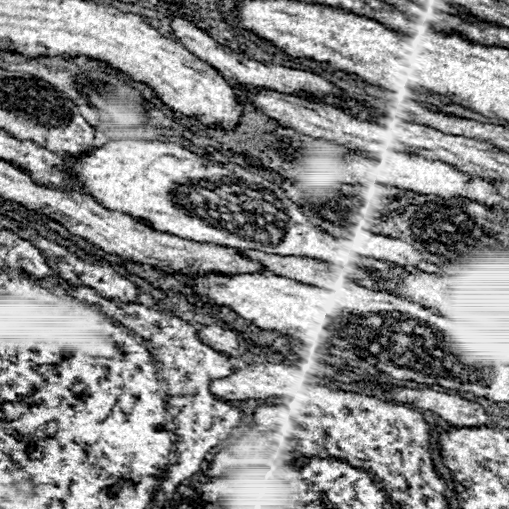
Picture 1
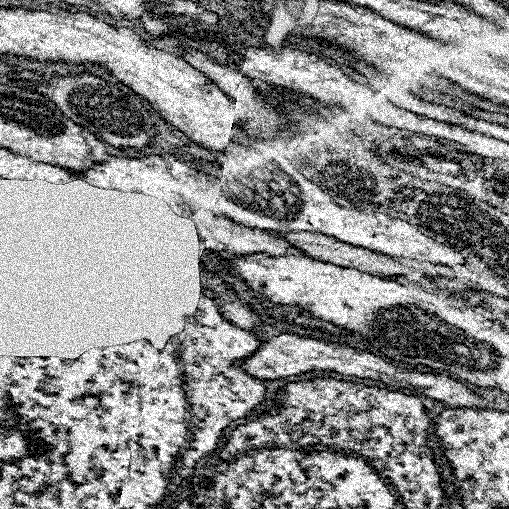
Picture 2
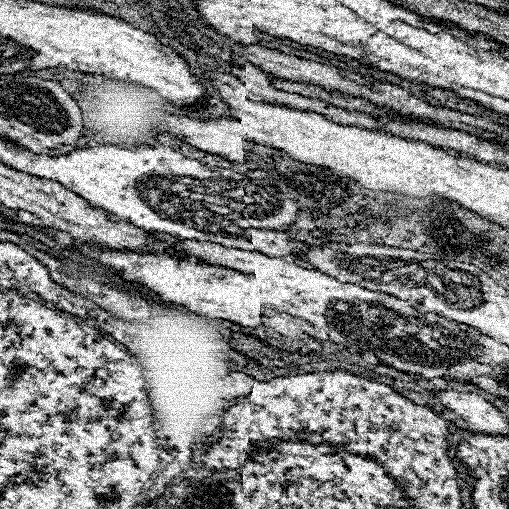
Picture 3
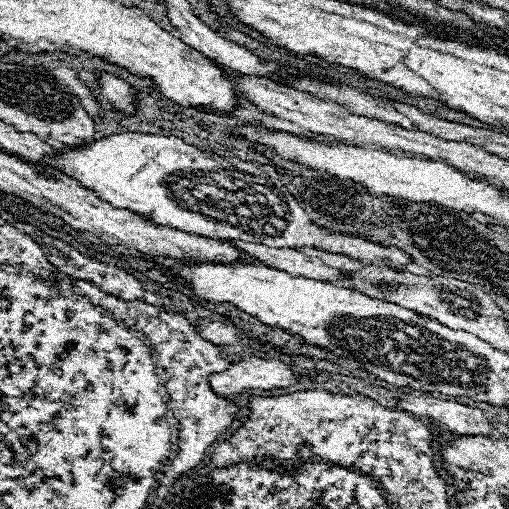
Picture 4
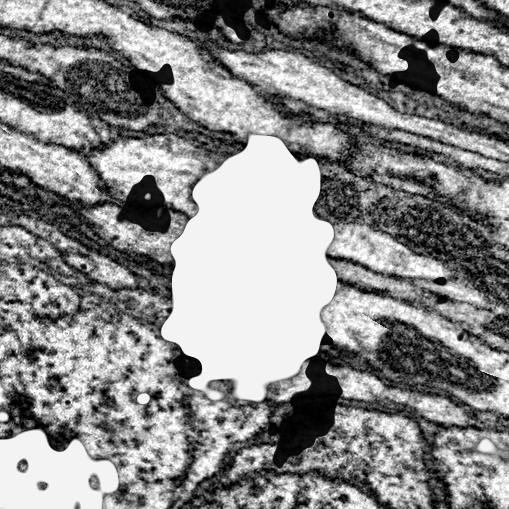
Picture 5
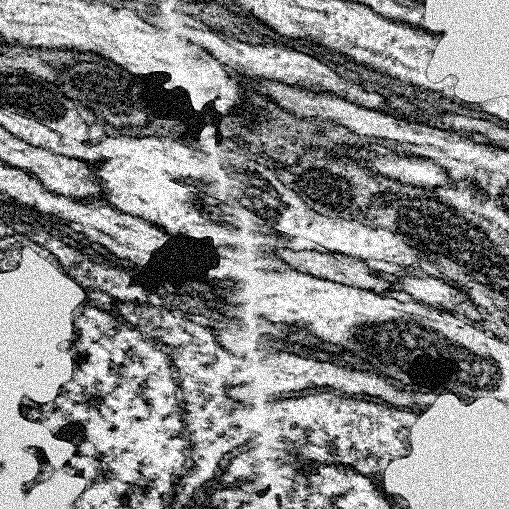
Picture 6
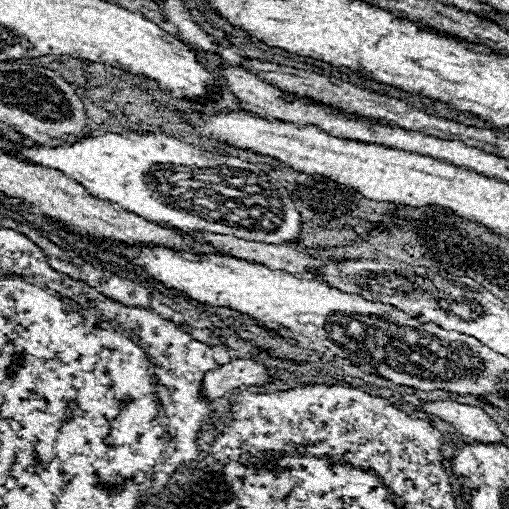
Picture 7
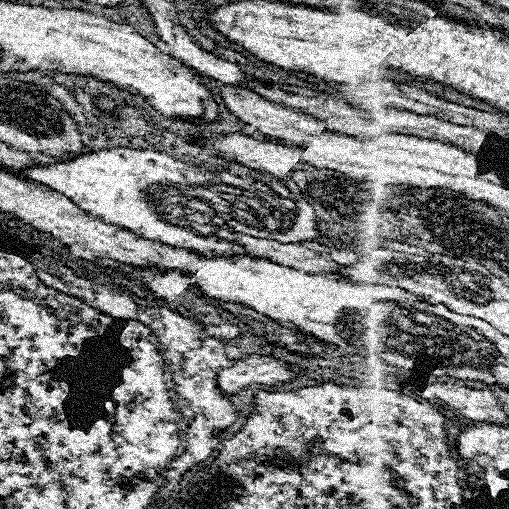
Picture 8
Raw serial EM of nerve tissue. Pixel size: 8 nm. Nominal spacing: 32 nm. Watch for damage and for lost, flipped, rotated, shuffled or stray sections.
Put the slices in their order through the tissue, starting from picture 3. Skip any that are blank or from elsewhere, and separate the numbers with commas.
3, 7, 8, 4, 1, 6, 2, 5

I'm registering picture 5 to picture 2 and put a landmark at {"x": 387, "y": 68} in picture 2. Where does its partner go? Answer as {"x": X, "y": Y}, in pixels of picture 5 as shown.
{"x": 379, "y": 69}

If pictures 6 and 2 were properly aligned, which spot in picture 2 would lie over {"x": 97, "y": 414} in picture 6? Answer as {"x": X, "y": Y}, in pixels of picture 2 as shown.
{"x": 90, "y": 412}

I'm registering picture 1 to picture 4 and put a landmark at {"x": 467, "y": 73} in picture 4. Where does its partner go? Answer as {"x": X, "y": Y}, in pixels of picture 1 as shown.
{"x": 469, "y": 67}

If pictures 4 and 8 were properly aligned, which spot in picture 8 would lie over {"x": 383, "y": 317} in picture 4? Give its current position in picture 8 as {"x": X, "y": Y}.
{"x": 391, "y": 301}

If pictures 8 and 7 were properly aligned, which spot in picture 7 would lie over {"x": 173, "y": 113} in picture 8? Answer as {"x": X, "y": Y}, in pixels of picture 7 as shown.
{"x": 182, "y": 97}

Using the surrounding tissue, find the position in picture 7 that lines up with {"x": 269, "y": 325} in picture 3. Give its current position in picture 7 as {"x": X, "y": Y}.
{"x": 268, "y": 337}

